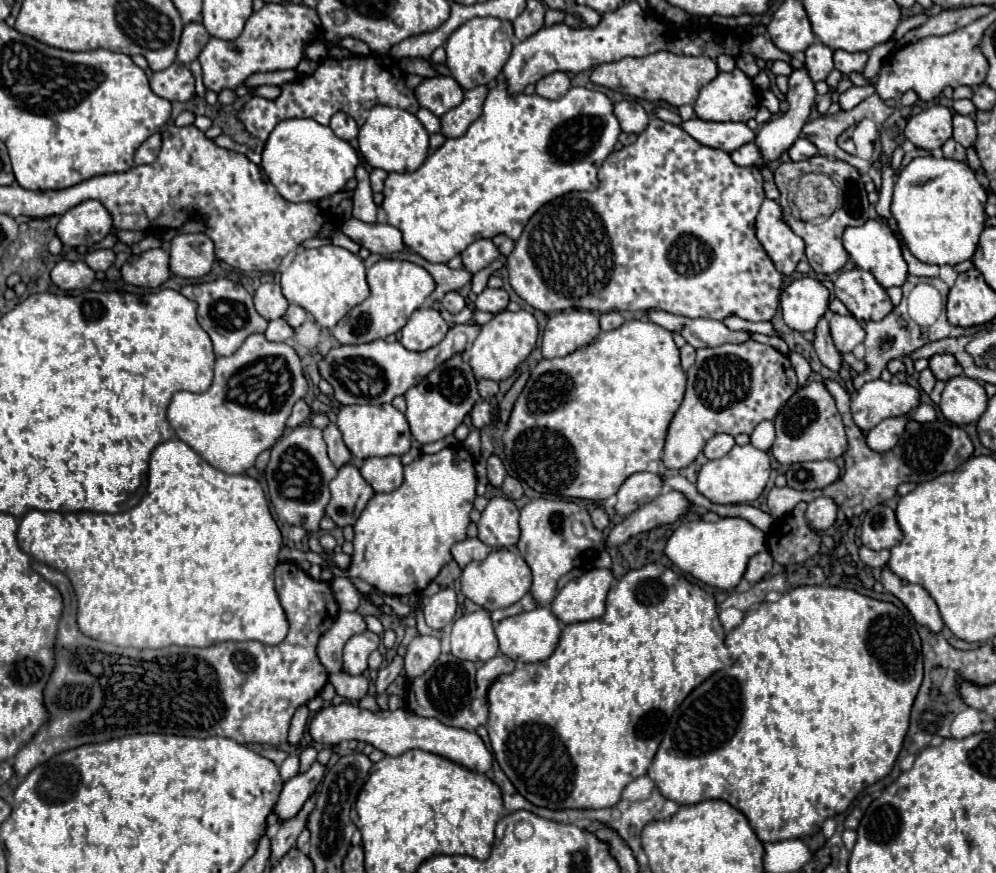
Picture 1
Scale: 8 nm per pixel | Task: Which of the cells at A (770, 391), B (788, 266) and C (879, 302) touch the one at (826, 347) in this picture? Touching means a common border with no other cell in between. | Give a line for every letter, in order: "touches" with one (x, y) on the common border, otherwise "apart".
A: apart
B: apart
C: apart

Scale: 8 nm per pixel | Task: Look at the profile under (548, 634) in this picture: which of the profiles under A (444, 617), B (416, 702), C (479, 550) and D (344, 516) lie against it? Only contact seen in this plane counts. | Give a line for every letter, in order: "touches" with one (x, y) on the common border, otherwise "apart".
A: apart
B: touches (508, 657)
C: apart
D: apart

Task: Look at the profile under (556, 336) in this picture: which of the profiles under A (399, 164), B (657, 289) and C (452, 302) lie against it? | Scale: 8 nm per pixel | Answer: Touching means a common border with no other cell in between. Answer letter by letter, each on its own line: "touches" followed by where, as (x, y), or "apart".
A: apart
B: touches (573, 310)
C: apart

